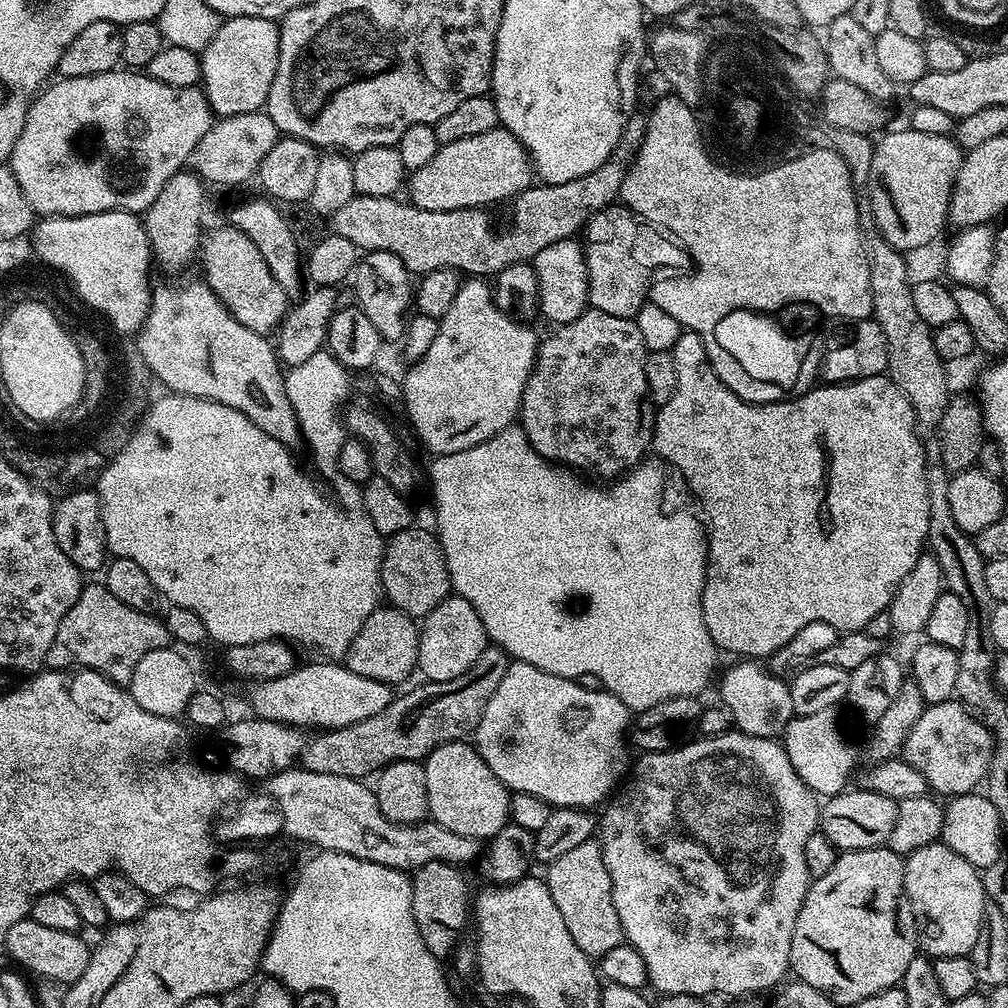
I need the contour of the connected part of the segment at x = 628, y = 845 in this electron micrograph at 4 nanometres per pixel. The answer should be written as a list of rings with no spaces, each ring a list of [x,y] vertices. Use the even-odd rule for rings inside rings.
[[[739,730],[692,738],[678,748],[665,752],[646,752],[639,758],[641,760],[637,764],[635,761],[631,765],[630,775],[623,781],[622,787],[607,801],[603,809],[604,817],[601,815],[598,820],[598,839],[606,870],[610,874],[614,910],[618,910],[618,922],[622,922],[624,940],[632,944],[638,954],[642,954],[642,962],[646,962],[648,984],[665,996],[690,994],[701,998],[709,998],[715,992],[721,992],[724,996],[748,996],[751,992],[762,992],[766,988],[775,989],[785,979],[783,976],[789,975],[790,938],[794,938],[794,922],[798,922],[798,910],[802,910],[802,902],[808,893],[810,877],[806,870],[804,847],[806,838],[810,838],[810,834],[818,828],[820,810],[817,797],[805,786],[802,778],[798,778],[794,766],[790,766],[790,758],[784,752],[783,743],[766,736],[751,736]],[[720,776],[736,784],[753,784],[753,788],[732,788],[729,792],[720,792]]]

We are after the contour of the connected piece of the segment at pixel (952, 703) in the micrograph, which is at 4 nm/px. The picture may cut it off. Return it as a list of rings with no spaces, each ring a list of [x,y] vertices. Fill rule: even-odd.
[[[953,698],[925,707],[922,718],[914,722],[904,740],[902,756],[920,771],[922,778],[926,778],[933,793],[941,792],[936,794],[951,798],[975,792],[985,783],[988,767],[992,764],[993,747],[992,733],[983,719],[977,718],[959,699]]]

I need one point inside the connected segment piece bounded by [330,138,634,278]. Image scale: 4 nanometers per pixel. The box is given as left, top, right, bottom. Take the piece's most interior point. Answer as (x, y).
(426, 240)

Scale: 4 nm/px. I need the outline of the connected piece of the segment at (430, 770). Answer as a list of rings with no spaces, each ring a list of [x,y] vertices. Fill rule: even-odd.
[[[467,739],[451,740],[438,746],[423,761],[426,774],[426,798],[428,799],[428,815],[435,823],[446,826],[446,830],[454,830],[454,834],[466,834],[481,842],[491,841],[504,824],[509,823],[508,802],[510,793],[503,782],[486,766],[479,752]]]

